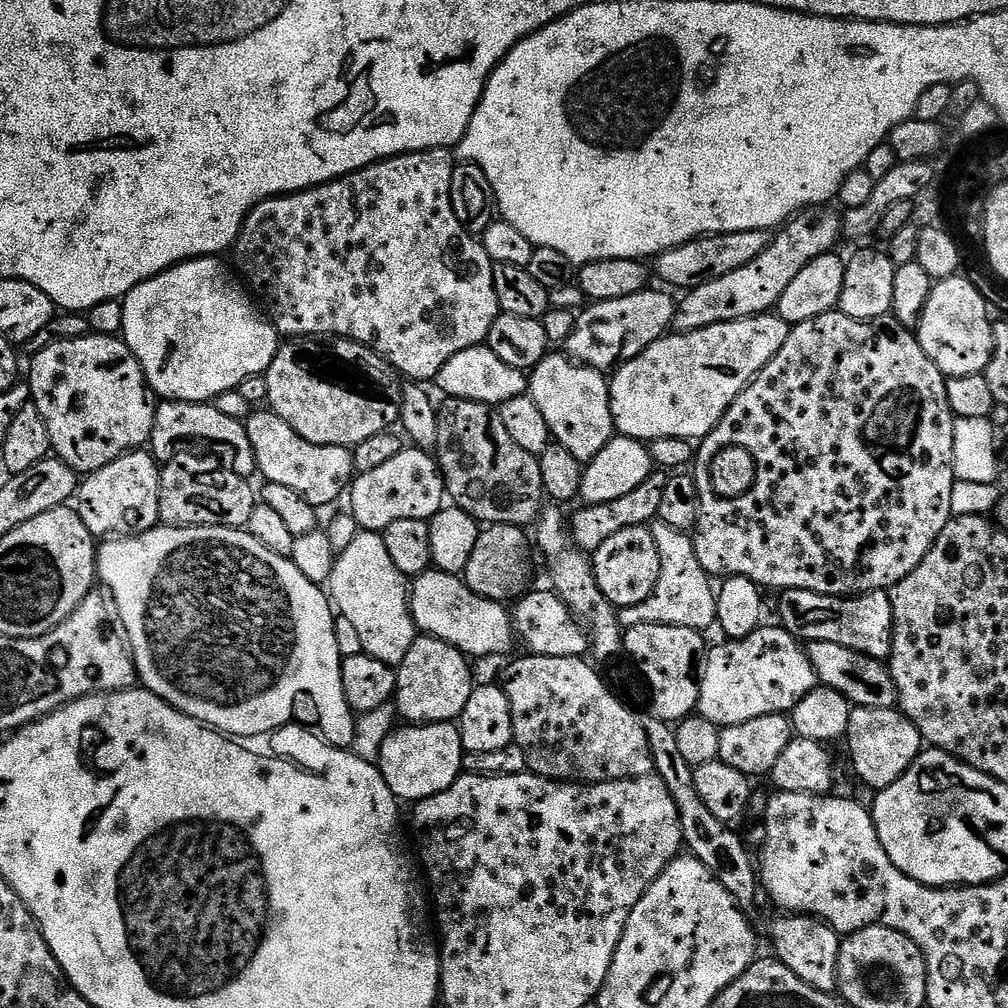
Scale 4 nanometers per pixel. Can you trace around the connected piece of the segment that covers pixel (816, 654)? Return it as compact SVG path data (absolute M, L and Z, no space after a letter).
M813 640L806 651L816 671L817 681L823 687L838 690L838 694L848 699L849 705L857 708L897 707L896 683L885 661L875 660L873 656L858 650L850 650L850 646L838 646L838 642Z

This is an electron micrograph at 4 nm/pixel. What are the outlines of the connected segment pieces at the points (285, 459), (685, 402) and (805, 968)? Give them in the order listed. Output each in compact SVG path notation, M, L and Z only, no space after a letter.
M256 410L246 421L250 446L254 446L254 458L259 475L270 484L290 486L290 490L298 490L306 502L310 502L317 510L324 510L346 489L354 479L352 453L342 446L322 446L314 442L306 442L290 422L271 410Z
M779 314L751 316L745 320L731 320L693 332L665 334L654 341L642 354L625 360L615 369L610 380L612 417L619 435L632 440L651 442L658 438L682 438L699 442L716 429L724 411L738 398L738 394L782 350L790 326Z
M780 914L772 924L772 948L775 959L785 964L802 982L814 986L819 992L837 991L836 971L841 937L829 924L811 914Z

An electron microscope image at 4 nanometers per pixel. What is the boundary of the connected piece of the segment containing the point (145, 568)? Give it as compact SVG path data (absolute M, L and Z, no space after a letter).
M201 524L199 526L157 526L134 536L112 538L101 543L96 558L98 580L112 591L116 599L114 612L118 615L119 623L124 626L124 635L132 649L132 656L136 660L136 675L139 683L154 693L167 704L173 704L182 714L194 718L198 722L207 724L223 732L225 736L233 738L248 738L244 736L264 736L275 728L283 729L293 723L292 715L296 712L296 703L308 699L312 703L312 712L316 715L315 727L319 735L336 748L347 749L352 739L356 737L356 721L348 699L342 686L342 670L340 669L341 655L338 650L338 638L334 634L336 616L333 605L321 585L310 582L302 570L291 558L274 554L258 538L238 528L217 528L215 524Z

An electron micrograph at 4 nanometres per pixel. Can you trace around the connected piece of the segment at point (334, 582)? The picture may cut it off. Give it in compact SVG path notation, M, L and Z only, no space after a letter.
M362 530L346 550L338 553L326 592L339 615L345 616L358 629L364 651L369 656L398 666L406 654L410 654L410 646L414 646L418 635L412 620L410 588L390 554L386 554L381 533Z

